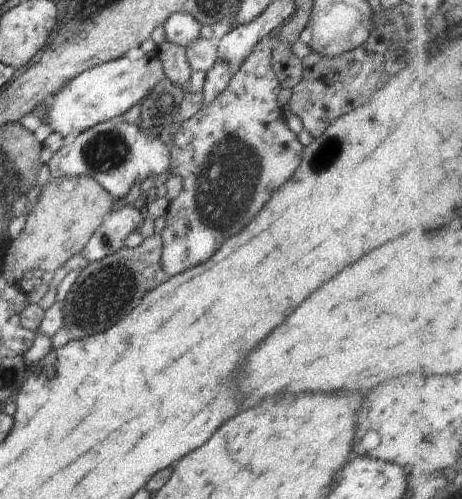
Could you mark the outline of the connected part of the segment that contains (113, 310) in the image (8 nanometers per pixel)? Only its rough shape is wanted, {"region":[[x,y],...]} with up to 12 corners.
{"region":[[163,238],[80,270],[63,302],[70,340],[108,330],[171,276]]}

